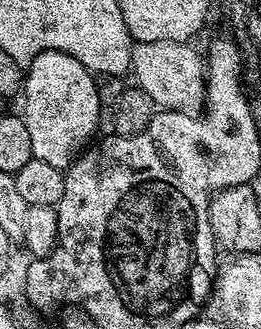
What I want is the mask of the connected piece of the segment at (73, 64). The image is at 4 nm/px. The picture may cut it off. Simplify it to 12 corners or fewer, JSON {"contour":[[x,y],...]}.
{"contour":[[56,50],[26,67],[33,158],[65,172],[96,137],[99,90]]}

